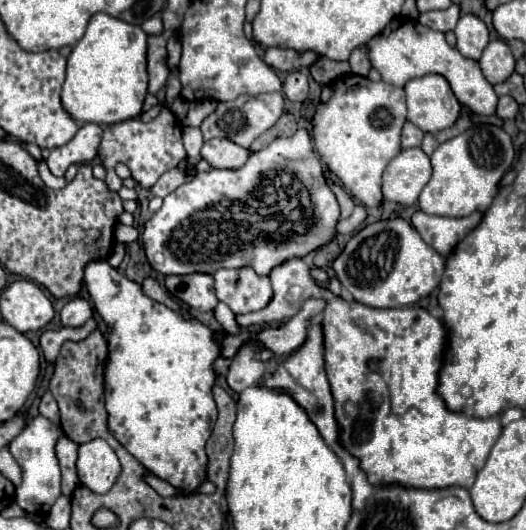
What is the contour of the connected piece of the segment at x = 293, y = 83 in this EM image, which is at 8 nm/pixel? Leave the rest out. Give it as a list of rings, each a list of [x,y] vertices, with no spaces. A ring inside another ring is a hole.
[[[293,71],[287,75],[283,83],[283,93],[287,95],[289,101],[293,103],[303,103],[309,95],[309,77],[301,71]]]

